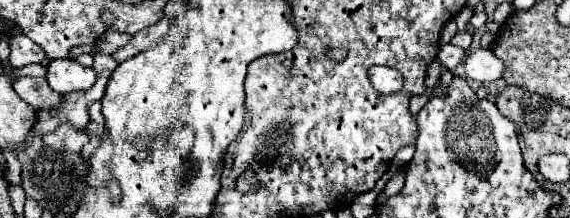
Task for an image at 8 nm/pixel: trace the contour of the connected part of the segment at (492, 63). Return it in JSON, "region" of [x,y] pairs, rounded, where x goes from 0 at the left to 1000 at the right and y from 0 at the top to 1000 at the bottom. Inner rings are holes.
{"region":[[[846,220],[821,248],[814,275],[814,303],[818,303],[818,349],[832,376],[842,376],[842,385],[874,367],[884,321],[884,294],[863,239],[846,229]]]}

